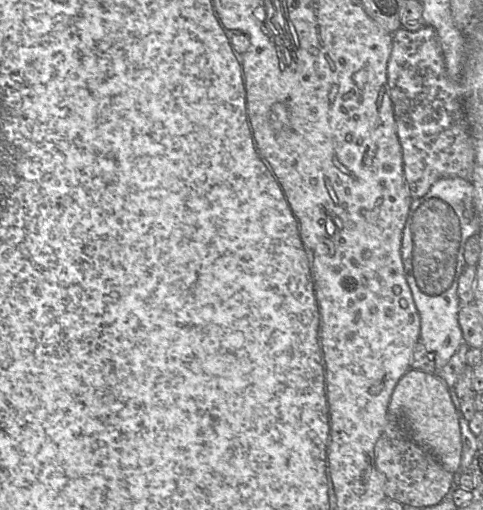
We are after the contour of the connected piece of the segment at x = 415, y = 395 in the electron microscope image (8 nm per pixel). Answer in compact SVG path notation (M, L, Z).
M410 368L392 393L389 414L414 442L431 452L445 470L452 474L458 472L462 453L459 416L443 379L435 373Z

